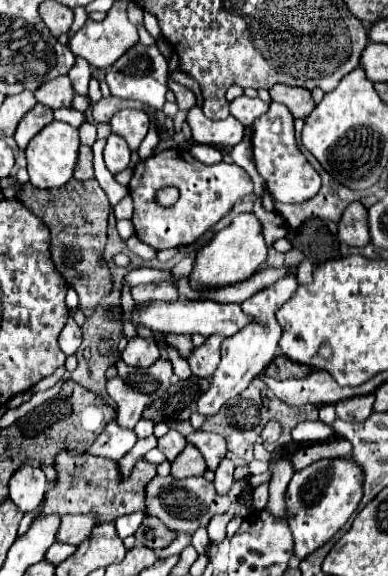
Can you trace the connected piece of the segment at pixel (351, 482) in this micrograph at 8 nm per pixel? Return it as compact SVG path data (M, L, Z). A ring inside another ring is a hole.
M320 460L292 476L286 506L290 512L288 526L294 536L294 556L298 560L322 548L346 524L362 498L362 482L364 472L354 460Z

